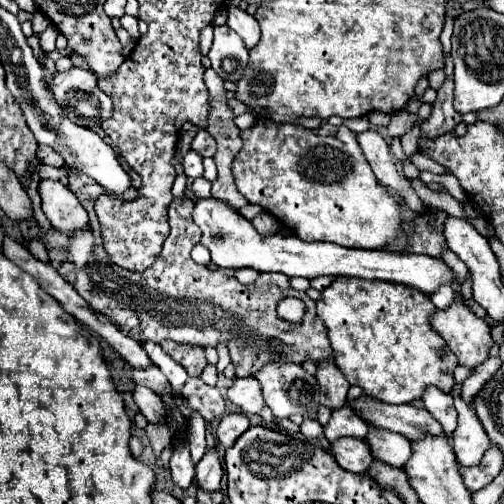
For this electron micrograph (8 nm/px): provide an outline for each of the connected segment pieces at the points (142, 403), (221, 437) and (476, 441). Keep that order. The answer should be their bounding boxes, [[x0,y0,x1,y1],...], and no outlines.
[[131,385,165,423],[217,413,251,447],[451,397,491,467]]

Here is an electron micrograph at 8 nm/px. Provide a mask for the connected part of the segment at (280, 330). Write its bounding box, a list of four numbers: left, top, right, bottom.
[19,165,333,377]

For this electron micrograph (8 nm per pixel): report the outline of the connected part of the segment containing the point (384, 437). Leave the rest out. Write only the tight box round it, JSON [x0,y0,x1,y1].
[365,427,411,467]

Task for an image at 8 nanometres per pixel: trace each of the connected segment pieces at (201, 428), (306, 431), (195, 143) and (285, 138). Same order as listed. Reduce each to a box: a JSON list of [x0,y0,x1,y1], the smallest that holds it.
[[187,413,207,465],[299,419,323,439],[191,129,215,157],[233,117,403,249]]

